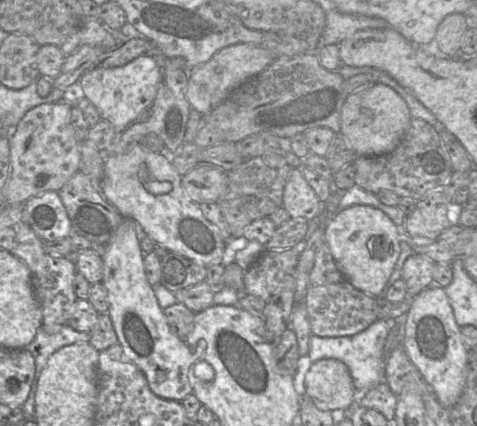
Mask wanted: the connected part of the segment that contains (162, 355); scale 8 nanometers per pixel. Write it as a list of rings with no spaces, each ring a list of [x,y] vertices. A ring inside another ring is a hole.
[[[123,220],[106,244],[102,261],[102,283],[108,292],[108,314],[125,355],[141,369],[156,396],[181,402],[193,392],[188,373],[198,357],[192,353],[185,340],[175,335],[168,325],[153,287],[147,280],[143,252],[133,220]]]

